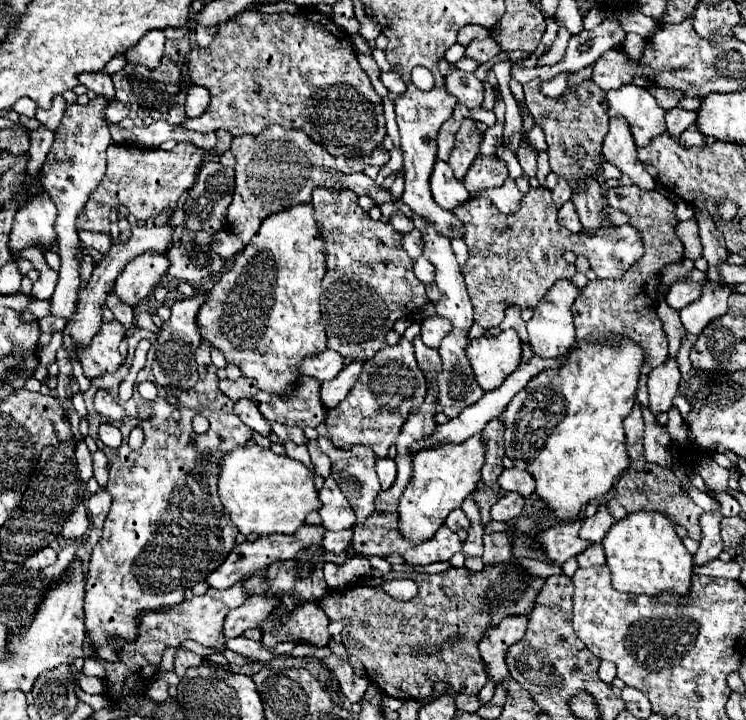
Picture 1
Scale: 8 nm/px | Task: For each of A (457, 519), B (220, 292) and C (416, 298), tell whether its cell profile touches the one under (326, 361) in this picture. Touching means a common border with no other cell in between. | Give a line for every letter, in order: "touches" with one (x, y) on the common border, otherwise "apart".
A: apart
B: touches (304, 358)
C: touches (338, 353)

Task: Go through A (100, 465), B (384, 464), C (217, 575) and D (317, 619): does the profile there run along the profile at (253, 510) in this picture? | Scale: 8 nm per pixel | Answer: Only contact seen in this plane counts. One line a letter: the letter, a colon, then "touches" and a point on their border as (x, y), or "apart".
A: apart
B: apart
C: touches (282, 533)
D: apart

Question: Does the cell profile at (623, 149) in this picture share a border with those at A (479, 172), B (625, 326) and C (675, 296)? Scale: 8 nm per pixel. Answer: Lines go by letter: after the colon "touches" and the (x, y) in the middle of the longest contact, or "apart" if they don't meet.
A: apart
B: touches (644, 189)
C: apart

